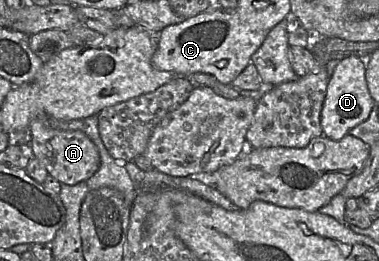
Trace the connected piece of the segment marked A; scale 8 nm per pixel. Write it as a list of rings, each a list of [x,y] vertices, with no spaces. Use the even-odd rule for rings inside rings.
[[[47,116],[30,123],[31,147],[34,156],[48,174],[61,184],[75,185],[92,177],[100,167],[100,155],[92,140],[82,131],[59,130],[46,122]]]

